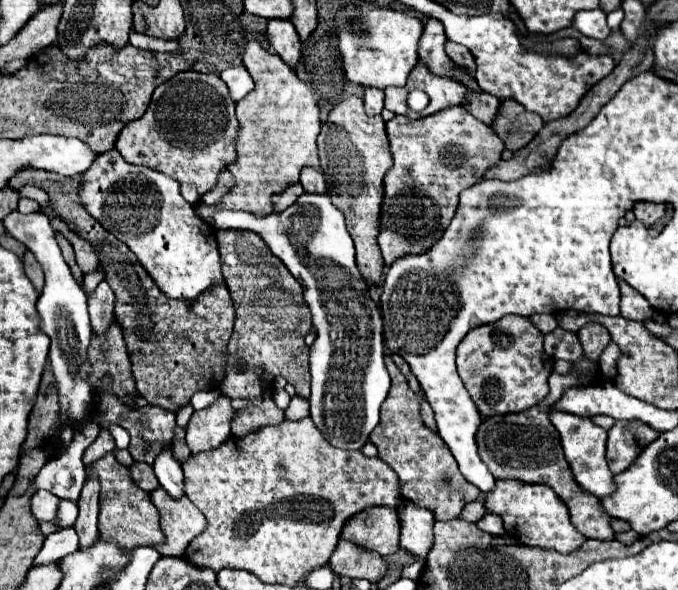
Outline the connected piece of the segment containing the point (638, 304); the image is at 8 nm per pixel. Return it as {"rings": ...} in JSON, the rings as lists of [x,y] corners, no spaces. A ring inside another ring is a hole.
{"rings":[[[617,278],[617,282],[621,290],[621,316],[629,320],[639,320],[639,322],[649,320],[653,314],[651,304],[637,290],[633,290],[625,280]]]}

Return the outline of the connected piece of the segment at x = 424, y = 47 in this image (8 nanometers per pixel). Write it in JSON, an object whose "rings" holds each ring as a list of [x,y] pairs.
{"rings":[[[425,18],[425,30],[423,30],[423,36],[419,42],[419,60],[425,62],[435,74],[461,78],[461,82],[469,90],[481,90],[473,76],[455,70],[455,64],[445,54],[445,48],[443,48],[445,42],[447,42],[447,38],[445,38],[445,30],[443,30],[441,22],[437,22],[437,18]]]}

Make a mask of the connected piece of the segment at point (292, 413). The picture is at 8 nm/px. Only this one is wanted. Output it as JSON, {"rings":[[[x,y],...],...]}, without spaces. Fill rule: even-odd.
{"rings":[[[293,396],[289,408],[285,410],[285,418],[287,420],[301,420],[301,418],[307,418],[307,416],[309,416],[309,402],[305,398]]]}

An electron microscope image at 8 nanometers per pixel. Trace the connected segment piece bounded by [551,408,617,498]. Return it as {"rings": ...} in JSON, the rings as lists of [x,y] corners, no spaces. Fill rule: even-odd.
{"rings":[[[553,408],[551,412],[551,422],[553,426],[559,430],[559,436],[561,436],[561,444],[563,444],[563,450],[565,450],[565,458],[571,466],[571,472],[577,480],[577,484],[597,496],[597,498],[605,498],[605,496],[611,496],[617,488],[615,480],[613,480],[613,474],[607,466],[607,460],[605,460],[605,444],[607,444],[607,432],[593,424],[591,418],[581,418],[581,416],[575,416],[575,414],[565,414],[565,412],[559,412]]]}

